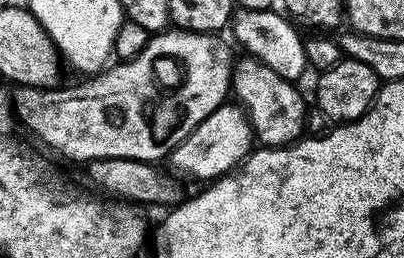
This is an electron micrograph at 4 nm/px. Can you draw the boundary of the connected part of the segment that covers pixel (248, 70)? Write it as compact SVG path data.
M252 57L242 58L233 64L231 91L234 96L238 95L236 98L247 108L249 125L253 128L256 142L266 147L284 147L298 142L303 135L301 130L307 127L304 97L296 91L297 87L292 82L275 73L273 68Z

